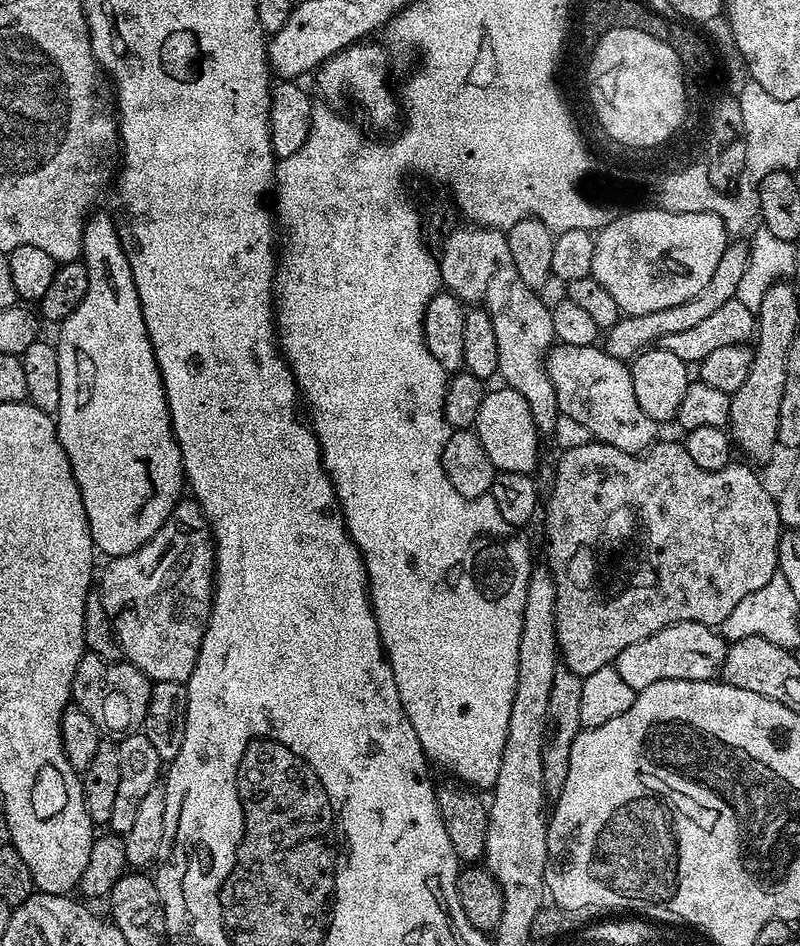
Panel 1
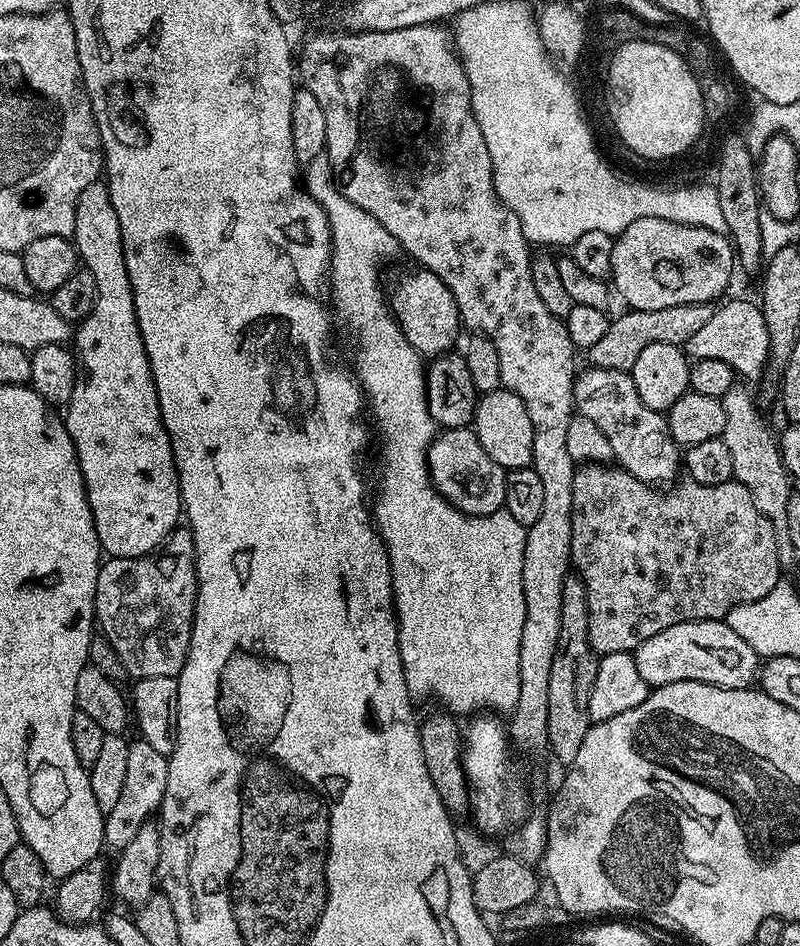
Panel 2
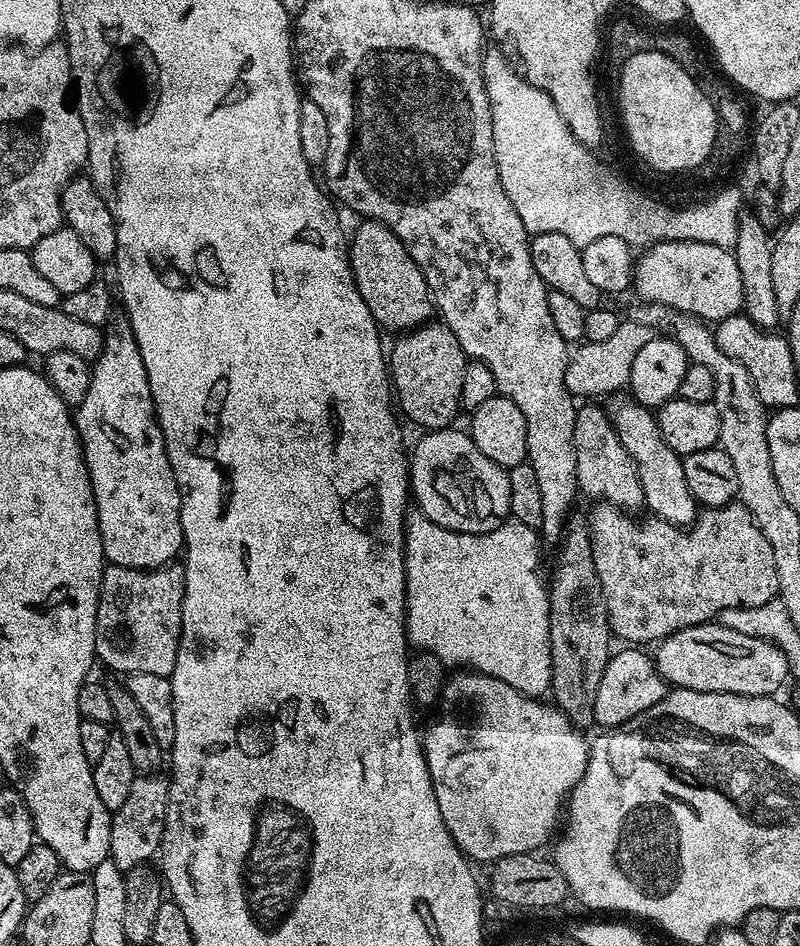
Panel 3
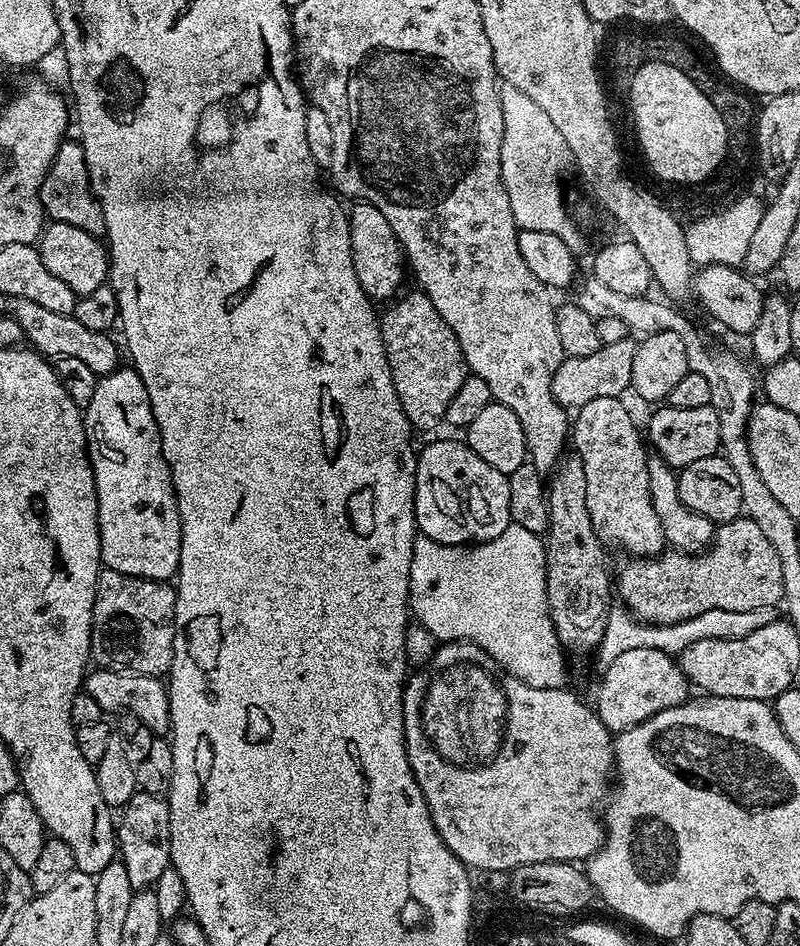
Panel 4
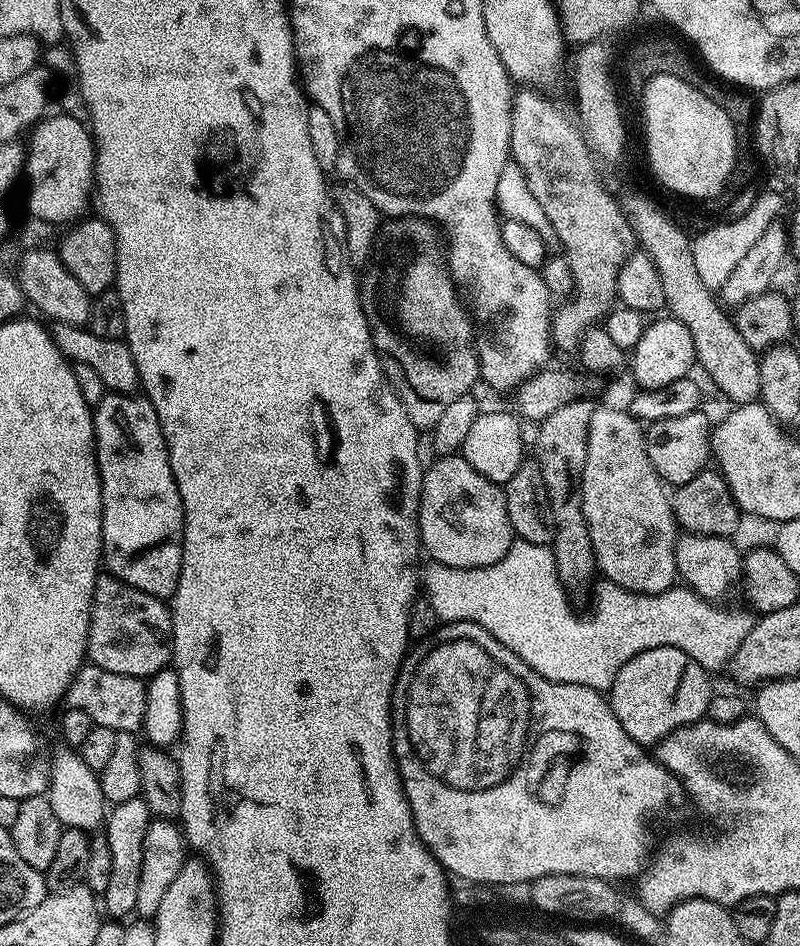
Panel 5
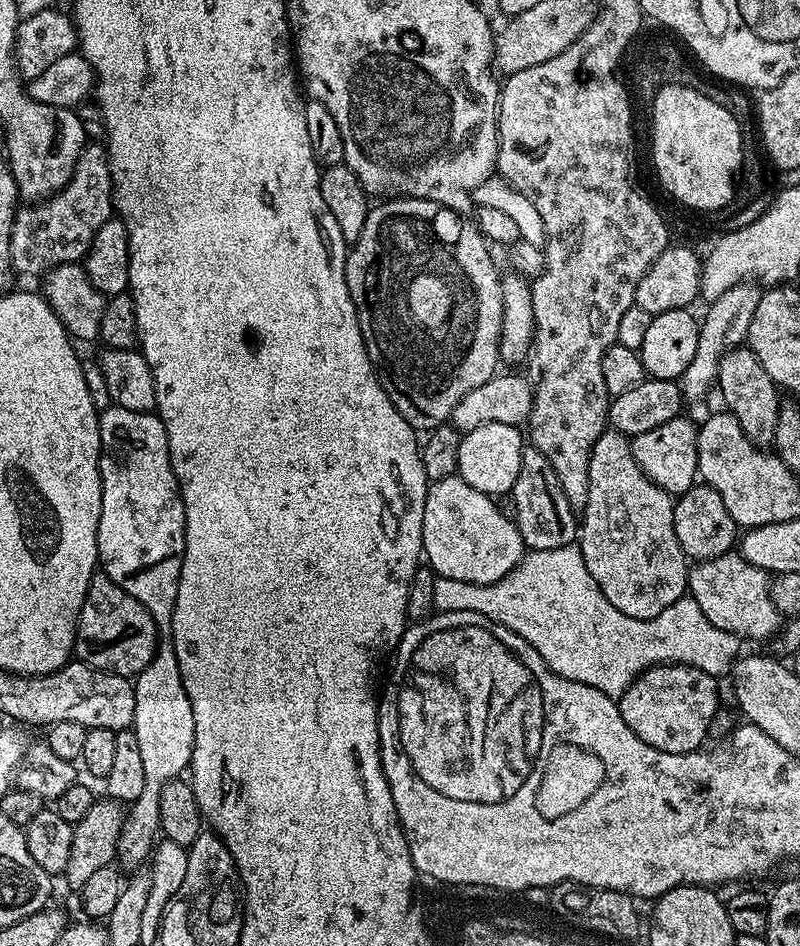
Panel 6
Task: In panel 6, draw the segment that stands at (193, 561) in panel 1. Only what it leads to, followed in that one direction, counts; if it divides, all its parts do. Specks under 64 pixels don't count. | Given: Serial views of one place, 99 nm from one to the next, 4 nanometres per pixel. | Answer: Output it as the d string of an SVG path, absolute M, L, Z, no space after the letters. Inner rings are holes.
M106 575L93 576L90 586L86 590L86 598L80 607L80 616L76 620L75 659L82 660L103 672L135 678L139 672L146 670L150 658L154 658L158 643L156 635L158 635L158 629L154 618L146 610L146 606L142 606L142 602L138 602L138 598L126 594L126 590L122 590L122 586L118 586Z

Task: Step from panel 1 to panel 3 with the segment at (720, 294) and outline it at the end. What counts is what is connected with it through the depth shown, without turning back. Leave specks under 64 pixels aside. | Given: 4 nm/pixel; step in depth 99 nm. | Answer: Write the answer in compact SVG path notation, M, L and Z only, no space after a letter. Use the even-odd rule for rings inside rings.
M631 318L621 319L618 330L605 338L603 342L584 342L580 348L568 357L568 365L564 371L564 385L573 398L596 398L592 396L604 396L608 388L624 388L630 385L630 370L634 366L634 358L646 342L654 338L654 329L650 326L642 326L642 322Z

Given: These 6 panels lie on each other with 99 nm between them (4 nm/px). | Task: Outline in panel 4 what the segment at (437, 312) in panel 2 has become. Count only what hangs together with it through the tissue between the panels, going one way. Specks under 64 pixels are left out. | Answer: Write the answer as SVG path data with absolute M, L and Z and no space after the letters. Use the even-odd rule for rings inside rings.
M356 202L351 206L353 207L352 212L350 208L347 217L354 274L369 300L373 302L391 301L397 295L396 287L404 280L404 272L406 276L406 257L394 230L390 230L390 222L386 222L378 206L370 206L363 202Z

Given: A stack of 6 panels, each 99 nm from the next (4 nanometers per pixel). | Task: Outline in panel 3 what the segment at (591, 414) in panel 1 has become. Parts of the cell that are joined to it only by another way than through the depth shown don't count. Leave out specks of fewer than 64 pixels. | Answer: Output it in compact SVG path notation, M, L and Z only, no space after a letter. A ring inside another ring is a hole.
M635 399L616 400L607 405L606 411L626 454L636 463L636 473L642 486L644 504L657 520L665 520L671 524L687 526L696 519L698 505L686 486L686 474L682 474L683 459L666 446L666 438L662 438L655 415Z

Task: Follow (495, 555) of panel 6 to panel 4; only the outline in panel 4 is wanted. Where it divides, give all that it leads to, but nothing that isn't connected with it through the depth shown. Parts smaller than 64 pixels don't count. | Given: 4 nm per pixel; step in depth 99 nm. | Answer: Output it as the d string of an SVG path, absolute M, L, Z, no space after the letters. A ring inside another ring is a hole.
M463 439L436 440L419 449L414 475L414 510L421 536L439 544L470 544L498 538L512 523L507 475L482 462Z

